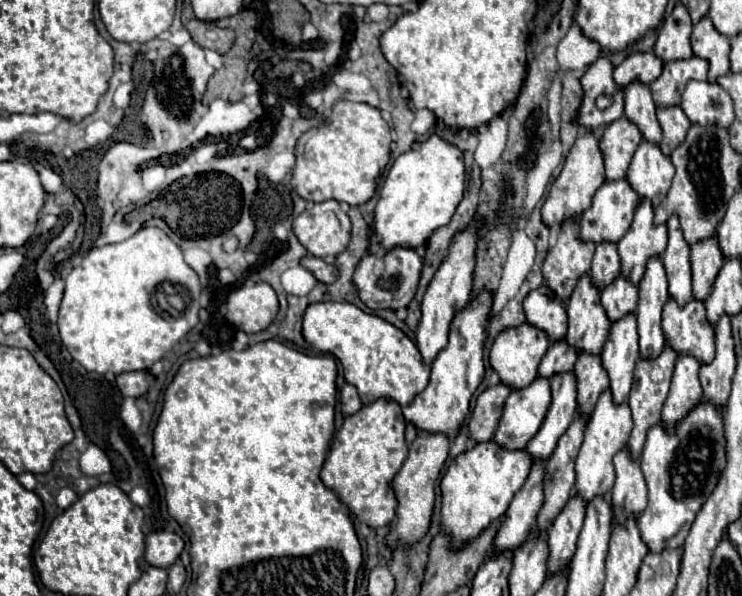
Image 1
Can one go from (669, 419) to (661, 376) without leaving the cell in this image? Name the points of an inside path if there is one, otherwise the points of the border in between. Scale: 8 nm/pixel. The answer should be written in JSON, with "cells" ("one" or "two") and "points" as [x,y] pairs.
{"cells":"two","points":[[661,420],[662,409],[670,390],[671,378],[674,372],[674,367],[678,358],[678,354]]}

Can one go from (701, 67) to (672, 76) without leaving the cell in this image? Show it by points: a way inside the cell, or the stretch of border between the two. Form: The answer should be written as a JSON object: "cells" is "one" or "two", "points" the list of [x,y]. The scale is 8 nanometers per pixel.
{"cells":"one","points":[[678,65]]}

